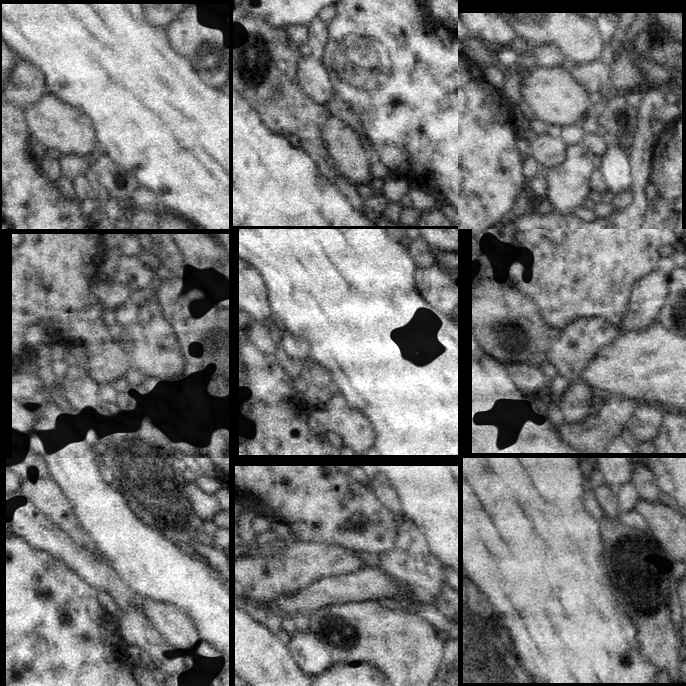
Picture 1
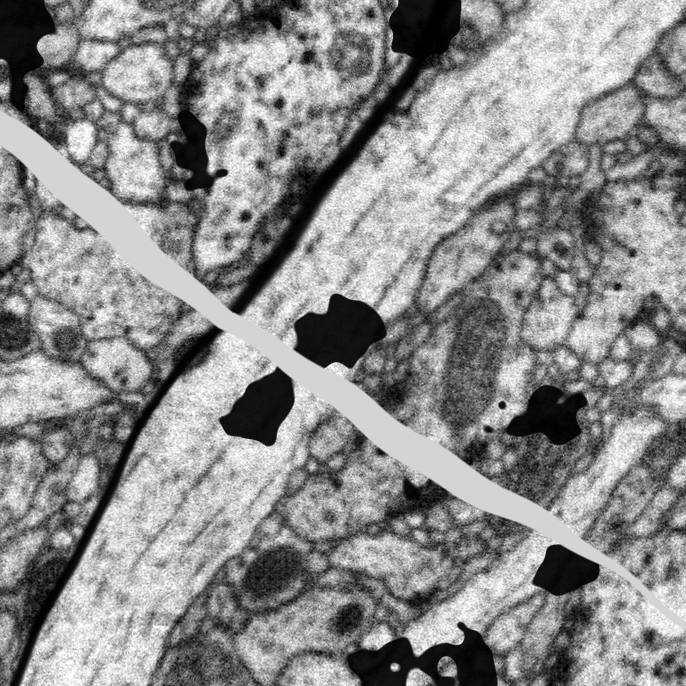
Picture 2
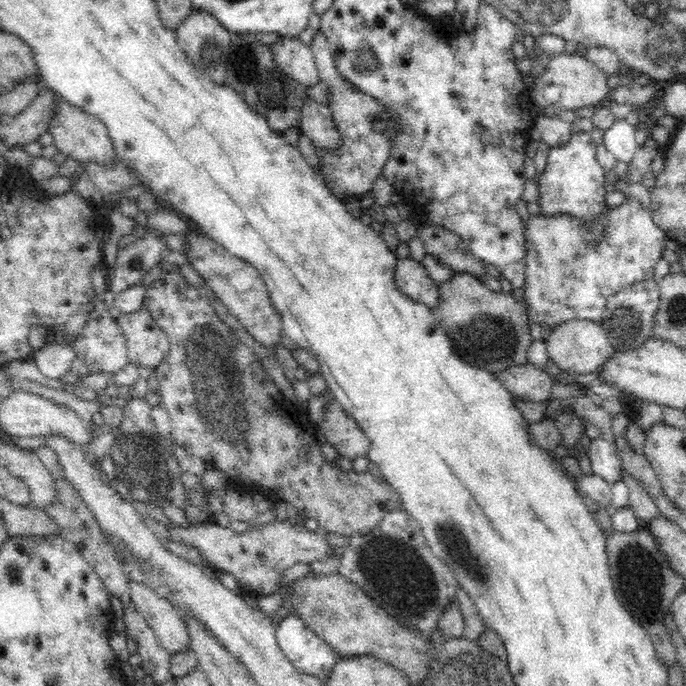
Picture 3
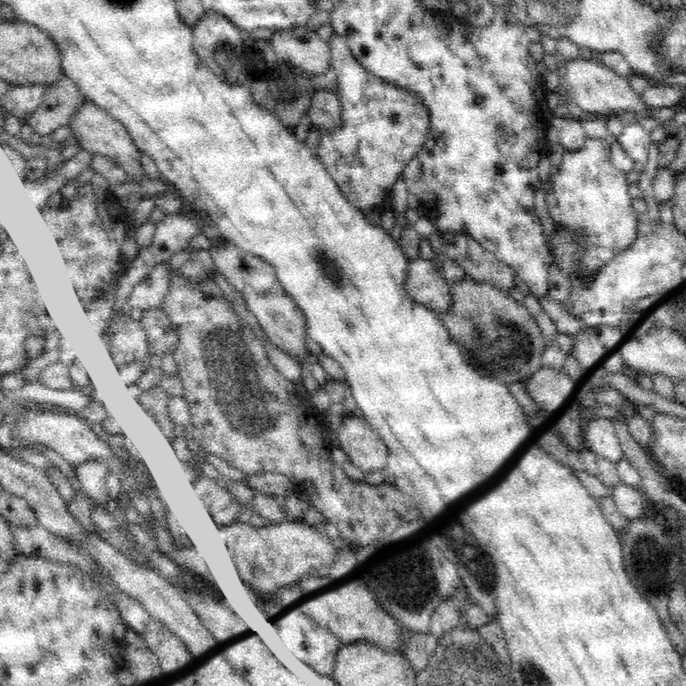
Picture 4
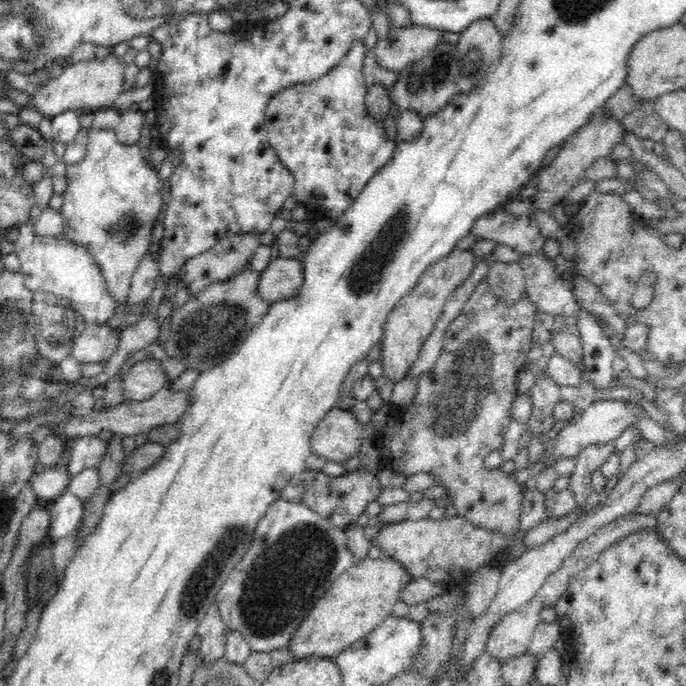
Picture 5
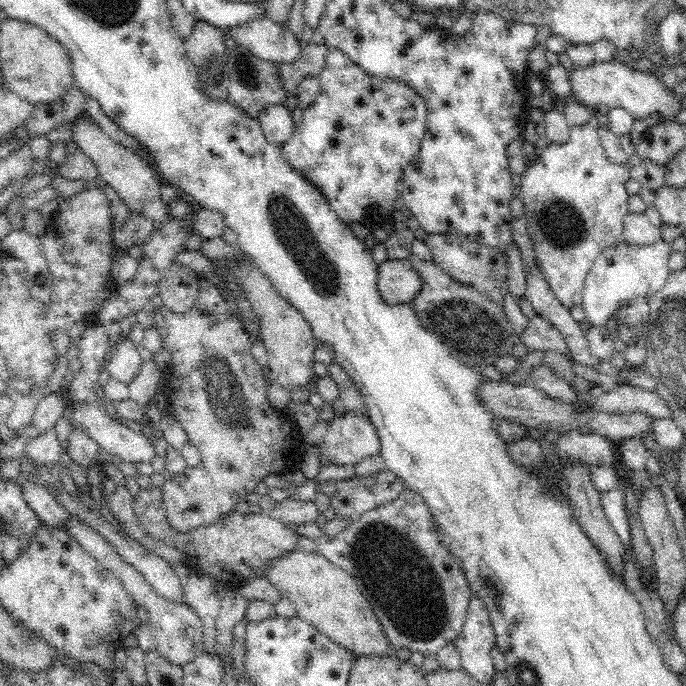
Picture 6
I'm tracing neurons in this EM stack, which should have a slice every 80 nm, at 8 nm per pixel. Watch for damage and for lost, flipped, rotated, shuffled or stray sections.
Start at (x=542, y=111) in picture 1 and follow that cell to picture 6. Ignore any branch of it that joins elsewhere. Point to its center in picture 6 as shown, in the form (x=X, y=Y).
(x=641, y=93)

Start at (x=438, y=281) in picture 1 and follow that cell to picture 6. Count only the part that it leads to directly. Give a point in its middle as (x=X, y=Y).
(x=398, y=284)

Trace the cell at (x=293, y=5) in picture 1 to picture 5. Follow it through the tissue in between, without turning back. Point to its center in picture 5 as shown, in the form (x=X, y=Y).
(x=453, y=16)

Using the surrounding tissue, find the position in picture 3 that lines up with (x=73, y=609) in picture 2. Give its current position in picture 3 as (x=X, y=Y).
(x=591, y=603)

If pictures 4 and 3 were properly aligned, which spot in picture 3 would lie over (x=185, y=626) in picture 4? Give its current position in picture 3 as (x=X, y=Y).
(x=182, y=605)

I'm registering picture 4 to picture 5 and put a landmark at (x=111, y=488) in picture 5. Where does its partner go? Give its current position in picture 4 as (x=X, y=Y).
(x=575, y=471)

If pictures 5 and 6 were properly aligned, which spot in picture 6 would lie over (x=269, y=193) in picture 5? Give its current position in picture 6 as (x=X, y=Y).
(x=416, y=193)

